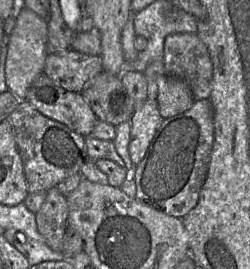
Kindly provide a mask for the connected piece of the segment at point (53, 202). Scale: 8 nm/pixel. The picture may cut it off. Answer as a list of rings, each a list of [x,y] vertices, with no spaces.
[[[56,186],[50,188],[46,193],[45,202],[36,212],[36,224],[45,243],[56,252],[63,252],[67,218],[66,197]]]

